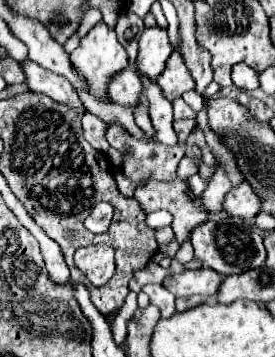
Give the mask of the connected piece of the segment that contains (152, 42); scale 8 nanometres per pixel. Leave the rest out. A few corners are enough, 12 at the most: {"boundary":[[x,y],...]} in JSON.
{"boundary":[[159,26],[139,38],[139,70],[155,80],[175,48]]}

